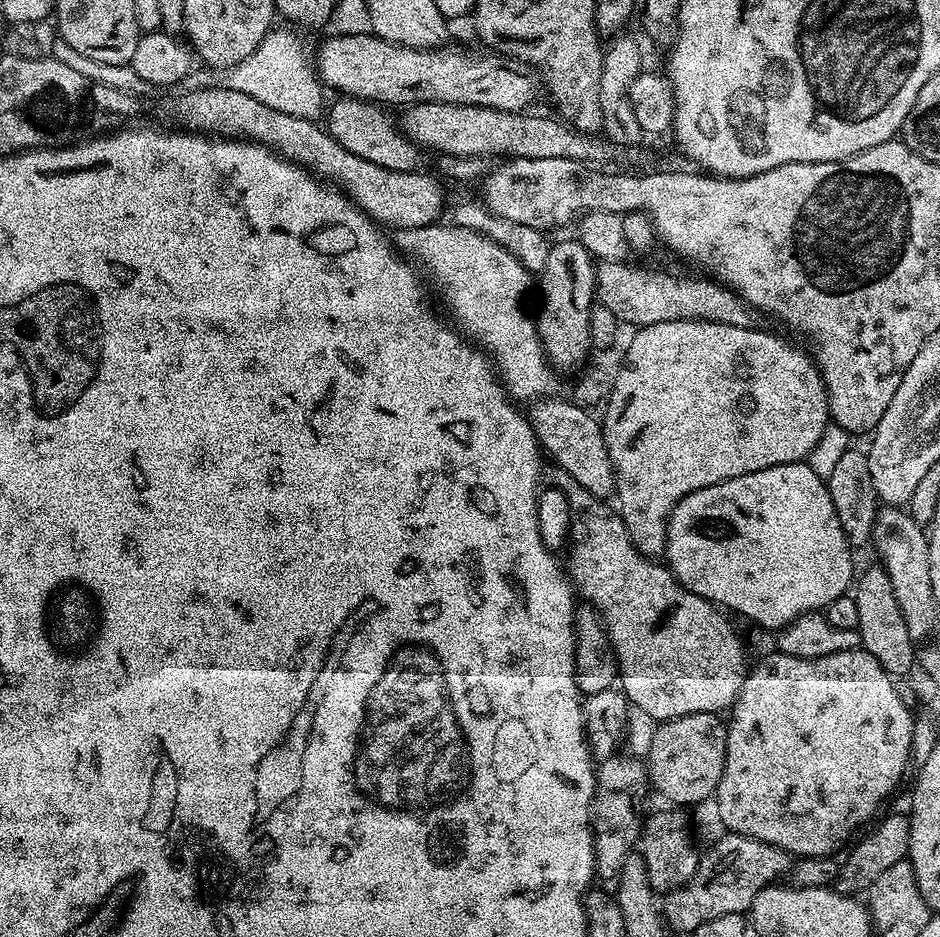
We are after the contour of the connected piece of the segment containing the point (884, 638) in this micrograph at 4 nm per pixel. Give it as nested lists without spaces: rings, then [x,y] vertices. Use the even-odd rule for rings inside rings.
[[[882,566],[868,568],[854,580],[854,595],[858,602],[858,631],[860,642],[865,652],[869,652],[888,675],[901,678],[916,664],[916,651],[910,642],[910,633],[906,631],[906,618],[898,610],[898,598],[894,598],[894,586]]]

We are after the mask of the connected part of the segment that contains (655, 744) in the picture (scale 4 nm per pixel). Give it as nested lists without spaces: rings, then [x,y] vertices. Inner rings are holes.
[[[699,712],[665,720],[657,723],[655,728],[646,757],[647,783],[653,784],[657,794],[665,796],[672,806],[711,801],[726,766],[727,723],[717,713]]]

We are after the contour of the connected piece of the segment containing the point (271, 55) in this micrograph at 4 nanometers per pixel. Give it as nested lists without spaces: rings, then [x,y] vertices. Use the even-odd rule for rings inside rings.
[[[273,30],[262,38],[258,50],[242,62],[227,69],[226,86],[238,90],[241,94],[250,94],[257,102],[263,102],[282,114],[294,114],[294,118],[306,118],[319,121],[326,108],[326,89],[320,82],[314,67],[313,53],[308,53],[304,40],[292,32]]]

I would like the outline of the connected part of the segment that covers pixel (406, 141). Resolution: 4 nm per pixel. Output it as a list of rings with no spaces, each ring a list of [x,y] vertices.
[[[341,95],[326,108],[326,127],[328,133],[350,154],[358,154],[358,158],[366,158],[366,162],[374,162],[374,166],[382,166],[386,170],[414,172],[421,167],[422,149],[392,121],[387,107],[373,104],[371,100],[356,100],[353,96]]]

